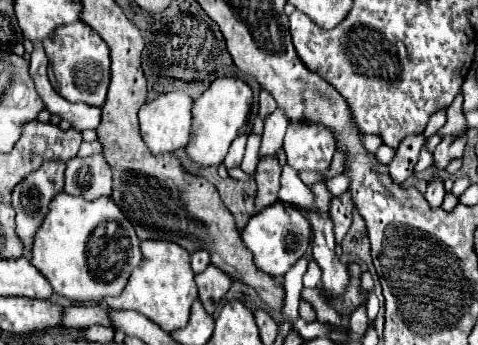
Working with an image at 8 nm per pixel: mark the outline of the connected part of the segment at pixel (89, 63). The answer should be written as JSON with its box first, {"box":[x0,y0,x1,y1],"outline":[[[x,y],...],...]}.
{"box":[44,22,110,108],"outline":[[[76,22],[64,28],[58,28],[52,40],[44,40],[44,50],[50,60],[50,70],[52,70],[50,80],[54,80],[54,88],[60,96],[64,96],[68,102],[84,102],[84,104],[98,106],[98,108],[104,106],[106,90],[110,84],[110,54],[108,54],[106,42],[92,28],[88,28],[84,22]]]}

